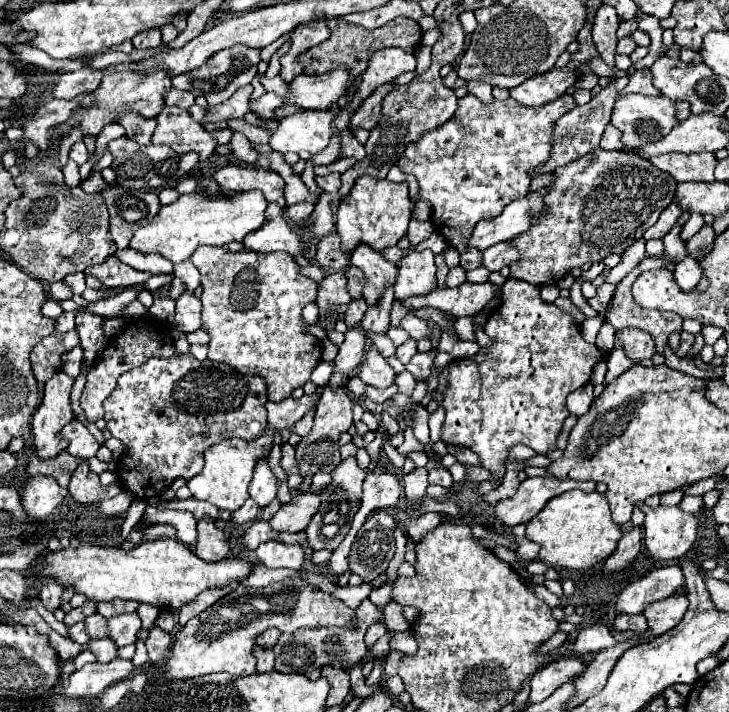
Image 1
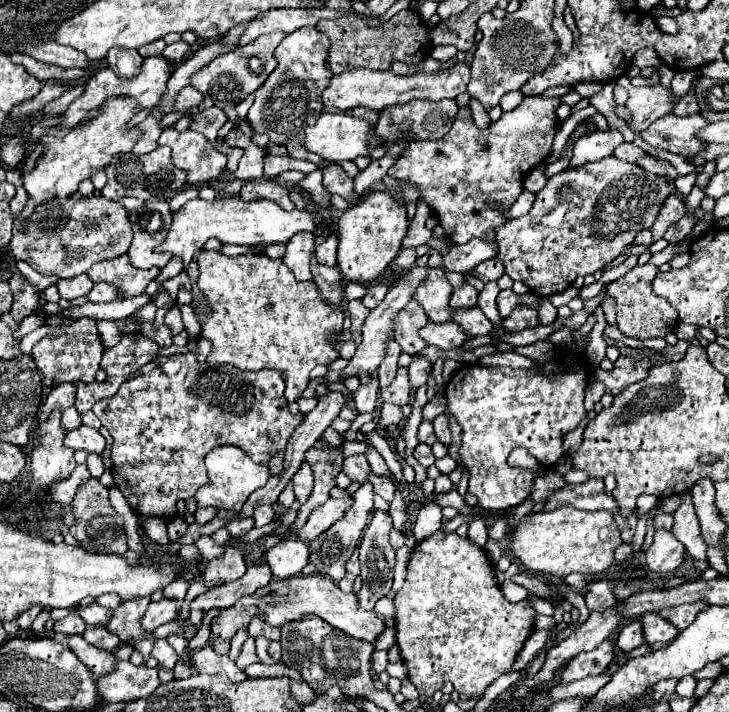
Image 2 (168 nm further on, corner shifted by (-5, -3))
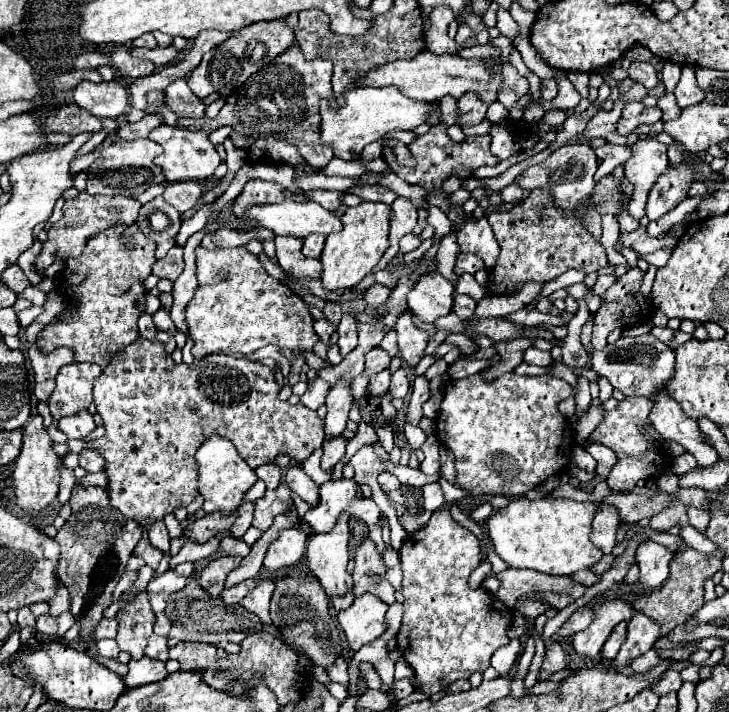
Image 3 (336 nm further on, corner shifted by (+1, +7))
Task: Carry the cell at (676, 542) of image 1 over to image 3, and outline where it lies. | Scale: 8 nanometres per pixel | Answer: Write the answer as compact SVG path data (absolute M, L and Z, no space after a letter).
M645 540L643 544L639 544L635 558L641 570L639 580L647 588L659 588L669 578L669 562L673 558L673 552L669 552L665 546Z

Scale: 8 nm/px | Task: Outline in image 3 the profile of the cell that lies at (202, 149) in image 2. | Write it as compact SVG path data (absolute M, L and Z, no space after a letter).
M161 124L151 130L151 140L163 146L163 154L155 158L155 162L163 168L167 182L183 182L183 180L207 180L213 176L213 170L221 164L221 156L217 154L215 146L209 142L207 134L199 130L185 130L185 128L171 128Z

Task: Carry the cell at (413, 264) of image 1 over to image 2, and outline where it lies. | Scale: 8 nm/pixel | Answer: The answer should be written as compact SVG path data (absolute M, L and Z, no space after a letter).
M433 268L413 298L423 306L431 322L445 324L451 322L451 306L449 306L451 294L453 294L453 286L445 278L445 272Z

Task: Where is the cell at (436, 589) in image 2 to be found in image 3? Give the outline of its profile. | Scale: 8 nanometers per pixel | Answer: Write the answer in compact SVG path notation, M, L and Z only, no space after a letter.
M439 508L433 512L425 528L407 536L399 550L399 560L403 570L401 594L405 596L405 602L401 630L397 634L397 648L405 662L415 670L415 686L431 696L433 692L439 692L439 688L447 688L455 680L469 678L473 672L485 672L491 654L497 648L509 644L507 632L513 622L513 612L489 590L469 586L469 576L473 568L477 568L483 560L479 540L461 524L457 524L451 518L449 510Z

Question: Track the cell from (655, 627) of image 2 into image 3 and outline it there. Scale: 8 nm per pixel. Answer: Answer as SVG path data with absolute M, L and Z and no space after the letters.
M635 612L627 626L627 640L621 646L617 658L611 662L611 670L619 670L623 666L629 666L631 660L645 654L653 648L653 642L659 638L659 626L649 616Z

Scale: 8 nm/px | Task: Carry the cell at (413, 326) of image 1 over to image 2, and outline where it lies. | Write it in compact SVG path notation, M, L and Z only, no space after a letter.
M429 322L429 324L423 328L421 336L423 336L423 340L425 340L427 344L433 344L433 346L437 346L437 348L441 348L441 350L461 348L461 346L471 338L471 336L465 334L465 332L461 330L461 326L455 324L455 322L451 322L451 324L431 324L431 322Z

